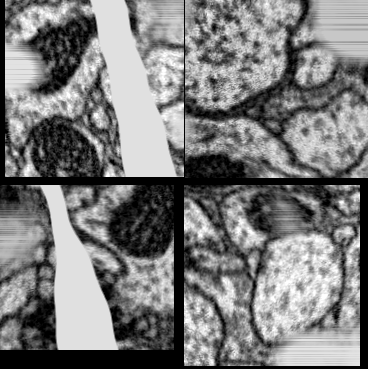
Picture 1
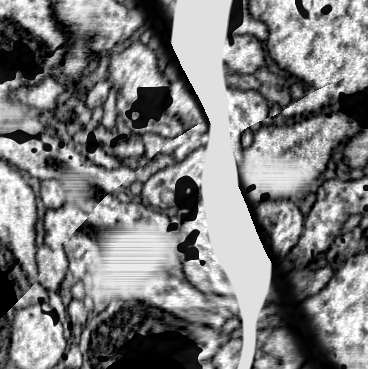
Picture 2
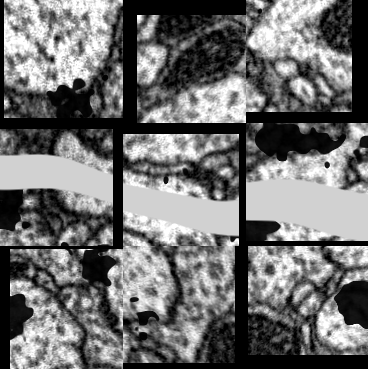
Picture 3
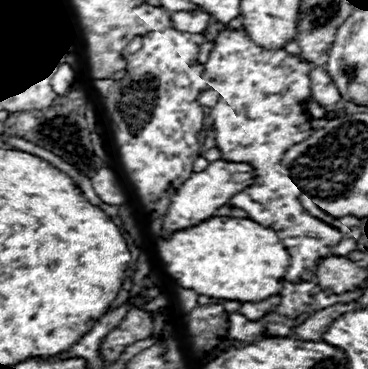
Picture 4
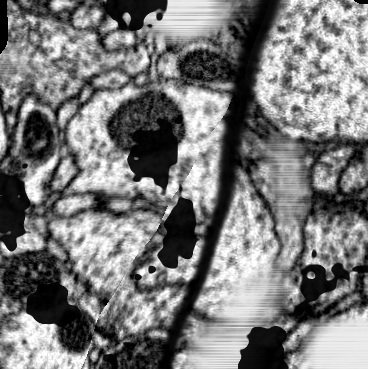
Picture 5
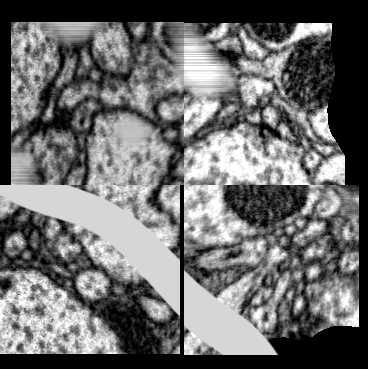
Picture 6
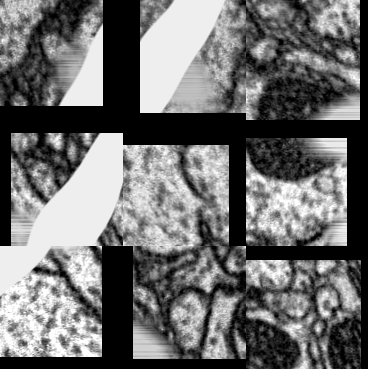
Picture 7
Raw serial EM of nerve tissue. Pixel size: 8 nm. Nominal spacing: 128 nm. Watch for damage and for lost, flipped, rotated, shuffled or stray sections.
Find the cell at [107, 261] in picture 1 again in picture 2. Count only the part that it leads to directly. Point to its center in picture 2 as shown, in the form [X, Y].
[97, 95]

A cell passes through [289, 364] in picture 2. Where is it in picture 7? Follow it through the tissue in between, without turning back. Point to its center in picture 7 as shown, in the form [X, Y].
[188, 311]

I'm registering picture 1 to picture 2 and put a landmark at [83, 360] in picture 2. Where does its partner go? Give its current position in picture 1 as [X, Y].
[105, 165]

